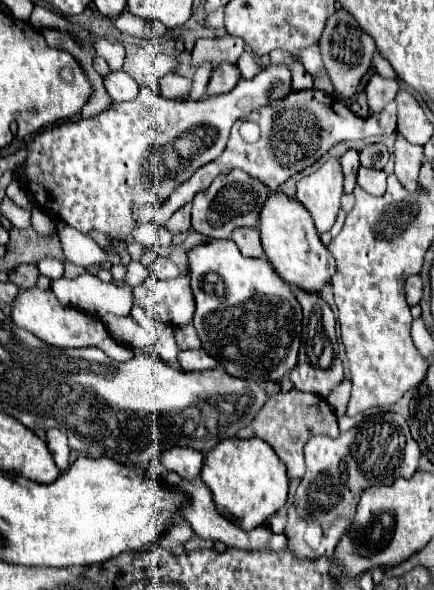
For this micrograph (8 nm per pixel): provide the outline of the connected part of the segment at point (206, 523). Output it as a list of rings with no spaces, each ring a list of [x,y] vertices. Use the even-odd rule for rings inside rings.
[[[182,480],[178,488],[182,488],[182,492],[186,492],[186,494],[194,496],[194,508],[190,508],[190,512],[186,512],[186,520],[192,524],[194,532],[196,532],[200,538],[214,540],[214,542],[224,542],[228,548],[242,548],[242,550],[248,550],[248,552],[252,552],[252,550],[268,550],[268,542],[270,542],[272,534],[274,534],[268,526],[256,526],[254,530],[246,532],[246,530],[242,530],[232,518],[224,516],[224,514],[218,510],[218,506],[216,506],[216,502],[214,502],[214,498],[212,498],[212,492],[210,492],[206,486],[196,488],[196,486],[192,486],[190,482]]]

